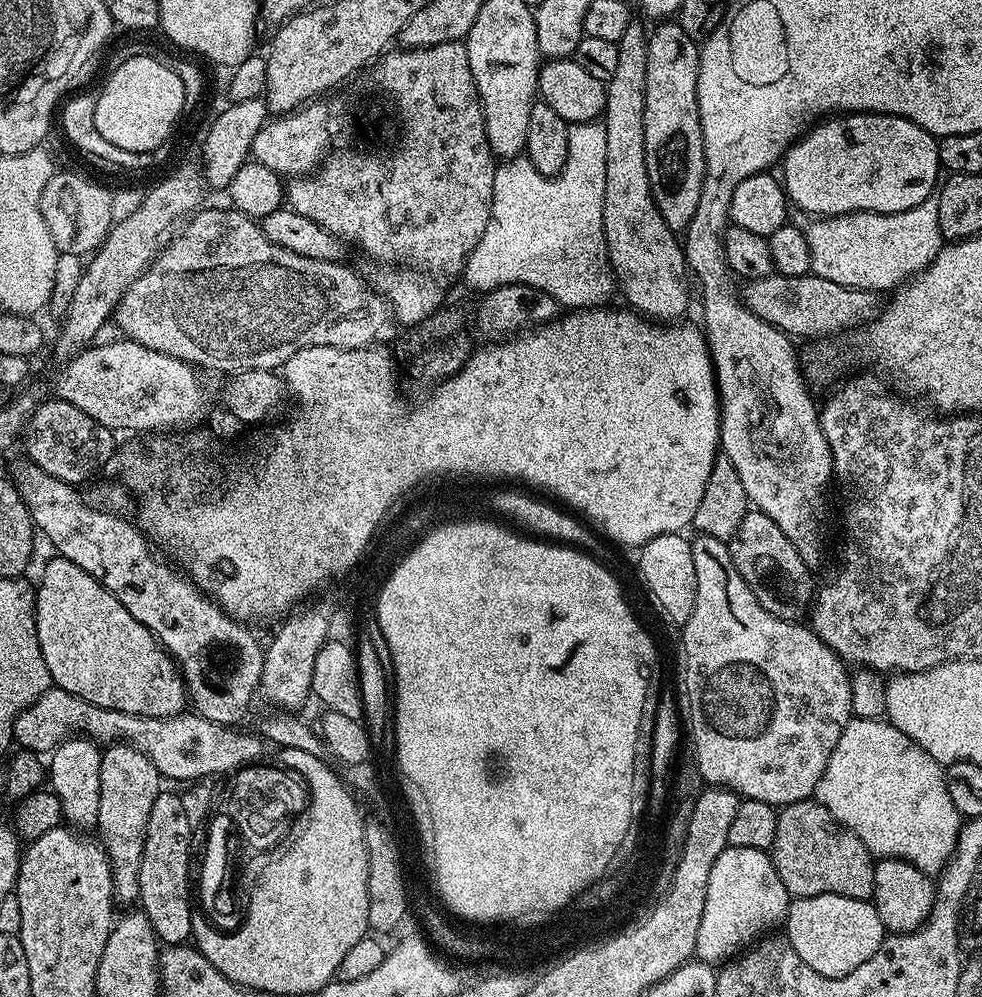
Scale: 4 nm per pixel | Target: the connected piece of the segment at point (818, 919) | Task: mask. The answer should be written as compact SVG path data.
M838 894L802 896L788 906L786 939L794 946L798 958L818 970L826 978L842 978L850 970L858 970L882 946L886 929L878 918L876 905L867 900L855 900Z

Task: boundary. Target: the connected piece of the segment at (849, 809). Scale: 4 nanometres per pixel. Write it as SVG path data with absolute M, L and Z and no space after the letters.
M862 717L848 721L848 724L842 730L842 738L838 738L838 746L834 746L834 750L826 762L826 770L818 782L814 796L815 799L826 806L826 810L830 810L832 817L841 826L851 830L863 842L866 850L871 852L873 857L882 860L905 860L914 866L918 866L918 870L922 870L930 877L935 877L943 872L945 866L948 865L948 861L952 859L952 852L956 849L956 836L960 833L962 817L954 806L954 802L950 802L950 794L946 790L946 782L944 781L944 768L937 760L930 758L930 754L926 754L926 750L922 750L922 746L918 746L913 740L906 738L906 734L902 734L902 730L898 730L895 726L889 724L887 719Z

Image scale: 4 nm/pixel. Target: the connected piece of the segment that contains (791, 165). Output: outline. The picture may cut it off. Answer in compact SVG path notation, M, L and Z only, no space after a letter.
M881 112L832 114L813 123L784 153L783 168L782 183L789 201L795 207L797 204L804 212L813 212L811 215L816 218L847 212L910 210L910 206L918 206L918 202L937 191L942 176L937 137L931 136L926 130L922 130L922 126L910 122L904 116L891 116Z

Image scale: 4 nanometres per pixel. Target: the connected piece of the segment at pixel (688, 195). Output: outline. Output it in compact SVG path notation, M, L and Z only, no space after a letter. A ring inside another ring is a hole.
M664 18L659 21L656 29L648 32L648 53L646 54L646 174L650 180L650 190L662 218L673 230L687 229L688 223L694 218L698 210L698 200L702 198L702 182L706 170L706 158L704 157L704 139L702 138L702 122L698 114L698 66L700 65L701 45L682 30L679 22L672 18Z

